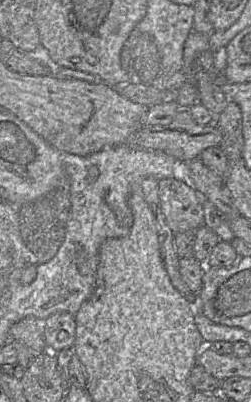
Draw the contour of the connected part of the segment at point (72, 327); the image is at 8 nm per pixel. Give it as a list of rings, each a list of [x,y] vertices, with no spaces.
[[[58,312],[49,316],[45,320],[45,343],[46,348],[54,350],[56,354],[64,349],[72,349],[76,338],[76,322],[73,314],[68,312]]]

